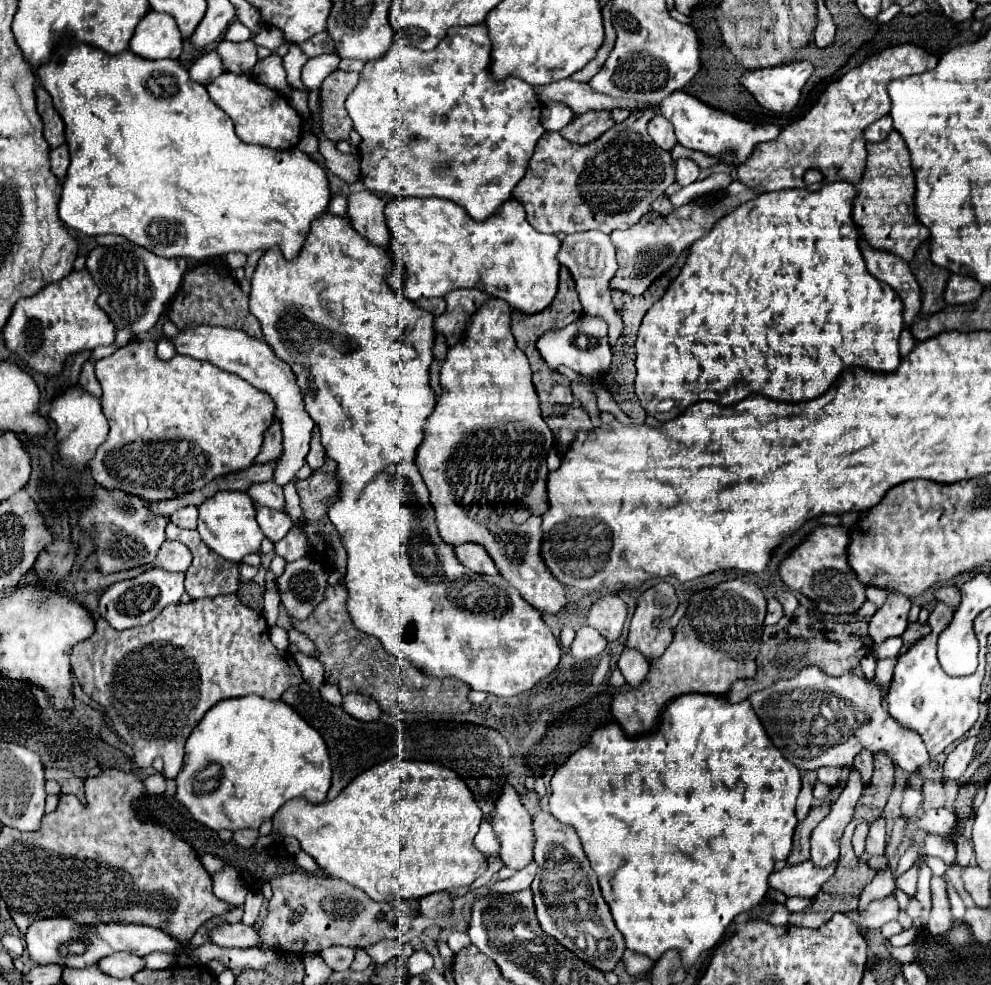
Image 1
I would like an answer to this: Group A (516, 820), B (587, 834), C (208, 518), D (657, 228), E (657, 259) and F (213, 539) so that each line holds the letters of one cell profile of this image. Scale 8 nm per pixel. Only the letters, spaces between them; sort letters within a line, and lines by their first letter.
A
B
C F
D E

